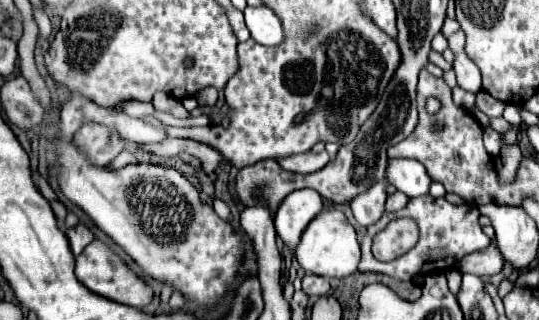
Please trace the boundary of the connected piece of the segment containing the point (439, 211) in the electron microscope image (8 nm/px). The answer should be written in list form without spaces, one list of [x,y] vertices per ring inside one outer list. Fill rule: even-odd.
[[[417,196],[413,198],[407,208],[403,210],[397,210],[397,212],[387,212],[379,224],[373,224],[371,228],[367,228],[365,236],[363,236],[363,244],[361,244],[361,262],[359,262],[359,270],[363,272],[379,272],[379,274],[387,274],[395,280],[413,280],[413,276],[419,276],[419,274],[431,274],[431,272],[437,272],[437,270],[447,270],[451,268],[455,262],[459,262],[465,254],[471,254],[471,252],[477,252],[477,250],[483,250],[491,244],[491,238],[483,234],[481,226],[479,226],[480,212],[477,207],[473,207],[468,204],[452,205],[444,197],[431,198],[431,196]],[[393,218],[415,218],[417,224],[419,224],[419,230],[421,230],[421,238],[419,242],[409,250],[405,252],[403,256],[399,256],[397,260],[393,262],[379,262],[373,258],[371,254],[371,244],[373,244],[373,238],[379,230],[383,230]]]

